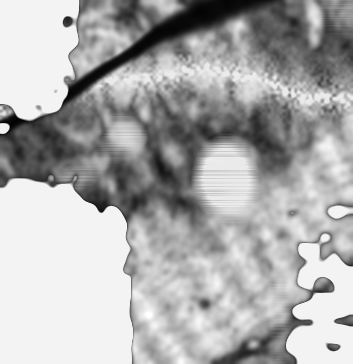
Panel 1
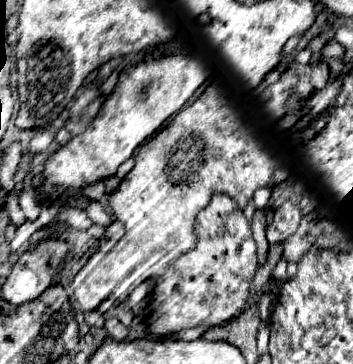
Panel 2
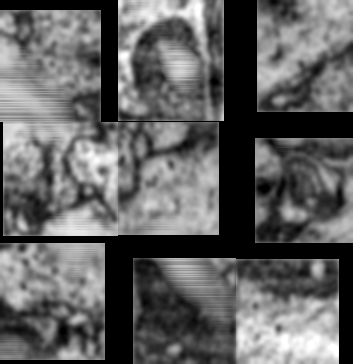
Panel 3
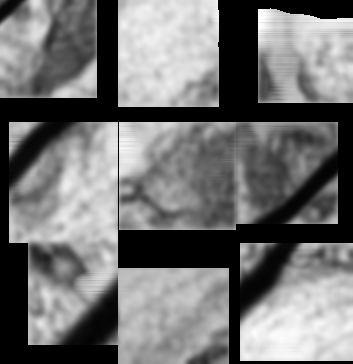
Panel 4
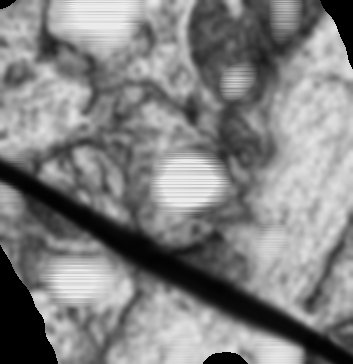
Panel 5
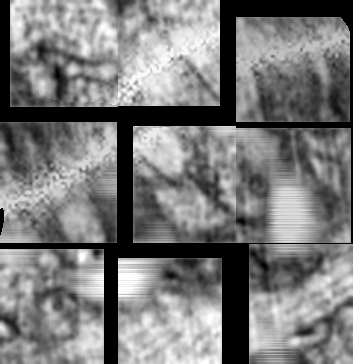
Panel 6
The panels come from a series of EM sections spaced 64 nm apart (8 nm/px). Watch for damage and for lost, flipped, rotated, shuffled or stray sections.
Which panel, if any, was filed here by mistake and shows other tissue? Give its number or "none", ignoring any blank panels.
2

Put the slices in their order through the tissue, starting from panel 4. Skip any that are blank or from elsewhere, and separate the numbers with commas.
4, 1, 5, 3, 6

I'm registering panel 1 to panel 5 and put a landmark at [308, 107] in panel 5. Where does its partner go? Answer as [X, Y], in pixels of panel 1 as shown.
[344, 166]

